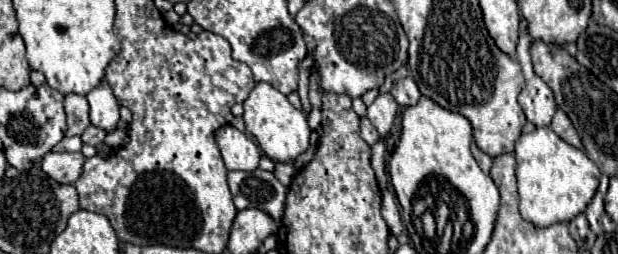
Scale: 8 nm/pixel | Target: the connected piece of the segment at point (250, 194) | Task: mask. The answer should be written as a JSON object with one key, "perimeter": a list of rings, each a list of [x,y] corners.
{"perimeter":[[[253,170],[253,172],[229,172],[229,188],[237,210],[259,208],[271,214],[277,222],[283,218],[287,188],[273,176],[273,172]]]}

